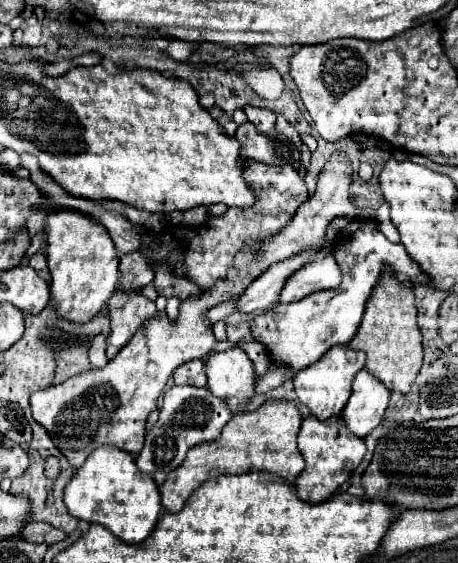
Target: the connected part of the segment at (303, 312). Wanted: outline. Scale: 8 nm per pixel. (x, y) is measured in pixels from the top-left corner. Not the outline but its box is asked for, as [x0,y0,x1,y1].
[251,218,431,370]

